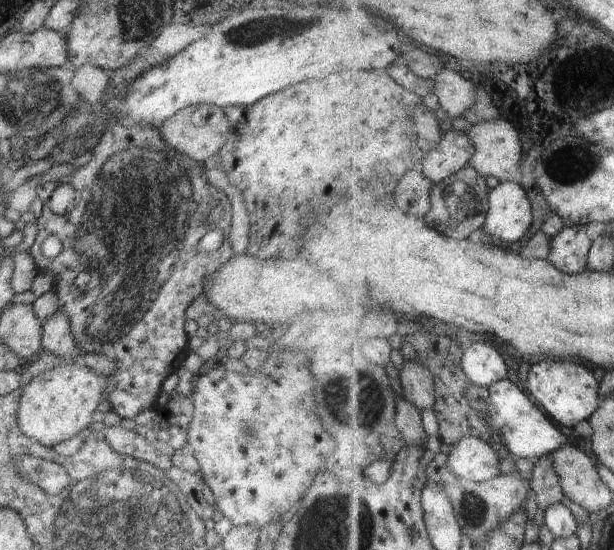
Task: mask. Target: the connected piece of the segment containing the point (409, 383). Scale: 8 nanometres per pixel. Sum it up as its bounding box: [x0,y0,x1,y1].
[400,361,437,409]

